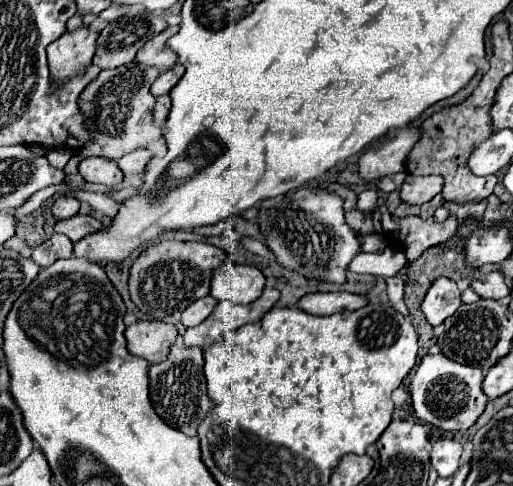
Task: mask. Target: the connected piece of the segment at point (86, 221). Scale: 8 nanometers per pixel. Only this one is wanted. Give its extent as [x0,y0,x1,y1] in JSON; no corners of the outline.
[55,215,103,243]

